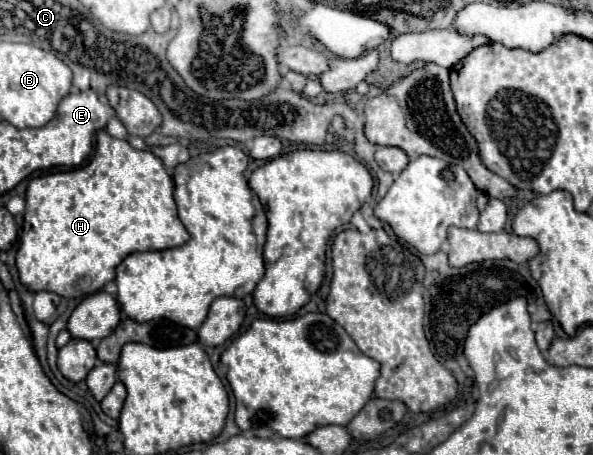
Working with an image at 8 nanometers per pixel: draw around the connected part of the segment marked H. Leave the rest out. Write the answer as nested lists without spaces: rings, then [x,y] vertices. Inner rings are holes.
[[[106,130],[96,134],[94,158],[74,170],[32,178],[26,190],[26,212],[16,254],[22,284],[30,292],[54,292],[66,299],[82,299],[114,280],[116,268],[132,252],[166,250],[182,246],[190,236],[178,218],[172,198],[174,182],[168,170],[148,150],[136,150],[126,140],[112,138]]]

